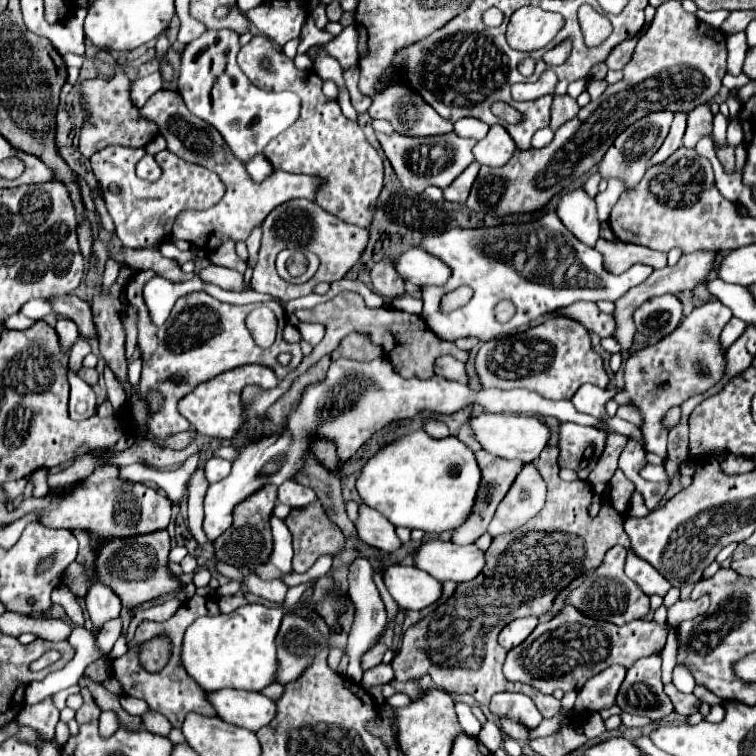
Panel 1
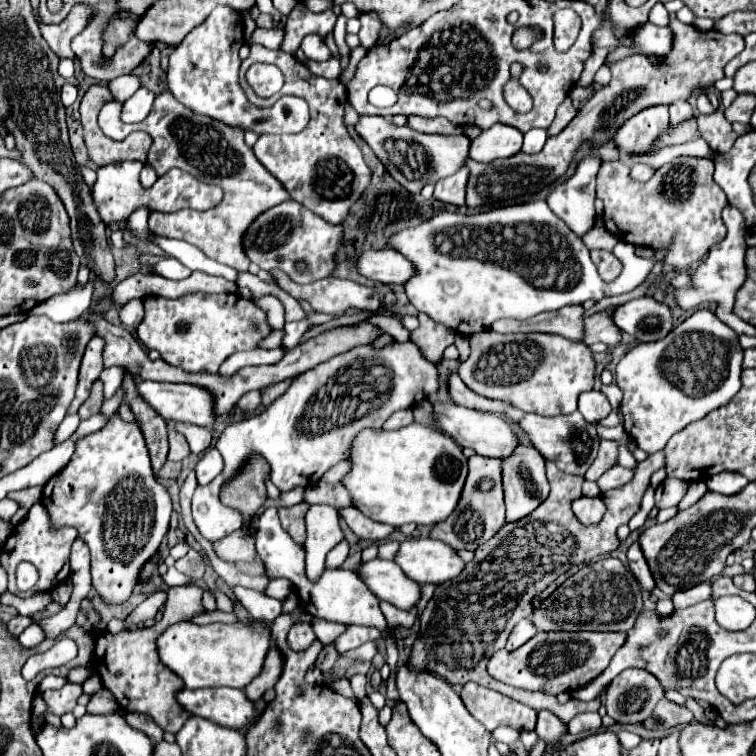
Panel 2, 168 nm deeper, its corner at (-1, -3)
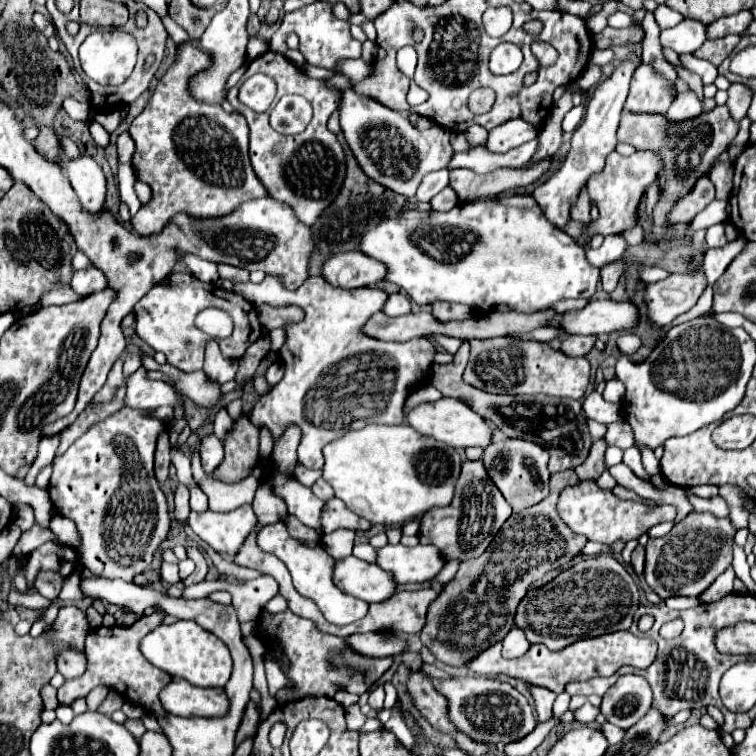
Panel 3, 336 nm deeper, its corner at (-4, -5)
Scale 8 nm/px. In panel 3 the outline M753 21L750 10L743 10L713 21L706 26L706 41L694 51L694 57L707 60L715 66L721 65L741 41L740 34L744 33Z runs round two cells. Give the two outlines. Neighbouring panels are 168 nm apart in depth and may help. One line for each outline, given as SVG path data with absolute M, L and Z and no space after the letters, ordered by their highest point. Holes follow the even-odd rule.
M743 10L734 15L723 16L706 26L706 40L720 39L726 35L742 34L754 21L750 10Z
M740 34L726 35L720 39L708 39L693 55L696 59L704 59L715 66L721 65L723 60L733 52L742 37Z

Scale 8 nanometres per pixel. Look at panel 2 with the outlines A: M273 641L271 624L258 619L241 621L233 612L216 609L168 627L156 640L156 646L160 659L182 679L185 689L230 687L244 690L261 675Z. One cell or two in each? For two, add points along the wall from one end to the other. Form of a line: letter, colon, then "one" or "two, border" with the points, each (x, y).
A: two, border (238, 620), (227, 623), (221, 621), (210, 622), (208, 624), (197, 624), (190, 621)

